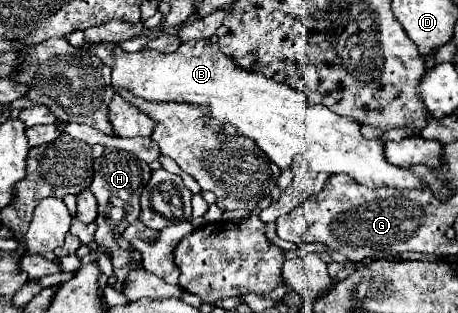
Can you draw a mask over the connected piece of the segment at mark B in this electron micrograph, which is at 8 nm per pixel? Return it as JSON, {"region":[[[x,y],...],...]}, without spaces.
{"region":[[[199,39],[199,41],[187,41],[181,43],[177,51],[173,53],[159,53],[159,51],[137,51],[137,53],[125,53],[119,45],[113,43],[101,43],[91,49],[89,53],[97,53],[97,57],[113,69],[113,85],[115,87],[125,87],[135,97],[143,97],[147,101],[175,101],[175,103],[193,103],[193,105],[207,105],[211,107],[211,119],[209,127],[219,131],[223,129],[223,123],[233,123],[241,135],[253,139],[261,151],[281,169],[287,169],[293,165],[295,157],[307,157],[311,163],[317,163],[319,171],[335,175],[335,173],[345,173],[357,183],[375,189],[375,187],[423,187],[423,183],[411,175],[409,171],[403,171],[395,165],[391,165],[385,159],[385,143],[383,141],[367,141],[361,135],[361,125],[357,121],[351,121],[349,117],[335,115],[331,109],[327,109],[321,103],[309,103],[303,93],[297,89],[291,89],[287,85],[279,85],[277,81],[271,81],[263,77],[261,73],[251,73],[247,69],[239,69],[231,57],[227,57],[217,43],[211,43],[209,39]]]}

